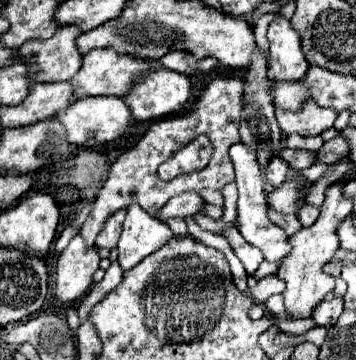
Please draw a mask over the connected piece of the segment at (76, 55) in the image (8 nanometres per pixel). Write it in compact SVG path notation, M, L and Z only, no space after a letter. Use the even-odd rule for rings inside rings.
M62 26L48 40L28 40L20 46L20 52L28 52L26 62L40 64L36 82L70 80L82 68L82 54L76 46L78 36L78 26Z

